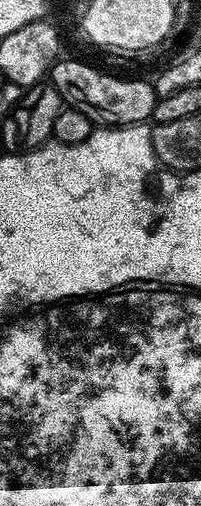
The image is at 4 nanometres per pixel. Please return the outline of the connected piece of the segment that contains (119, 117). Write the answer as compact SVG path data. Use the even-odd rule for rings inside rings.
M61 57L52 66L50 82L67 106L86 113L93 125L105 127L133 127L136 123L148 123L157 101L156 88L144 79L123 79L120 75L107 75L80 59Z

